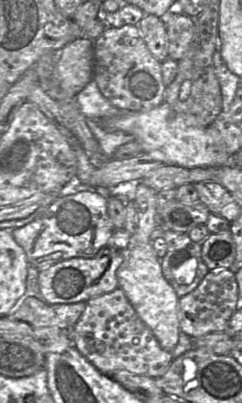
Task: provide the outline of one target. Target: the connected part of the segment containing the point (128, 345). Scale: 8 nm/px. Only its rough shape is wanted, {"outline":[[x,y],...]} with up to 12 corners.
{"outline":[[120,287],[86,302],[70,331],[109,377],[159,378],[174,360]]}

